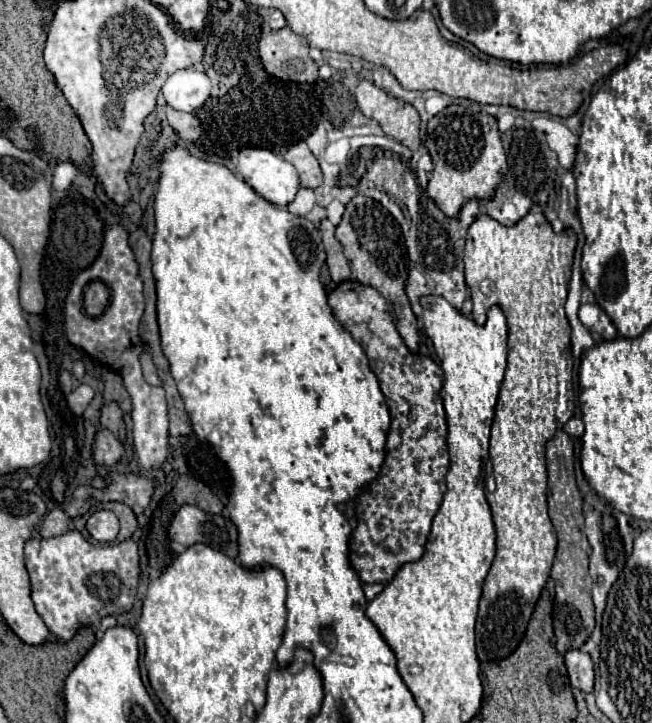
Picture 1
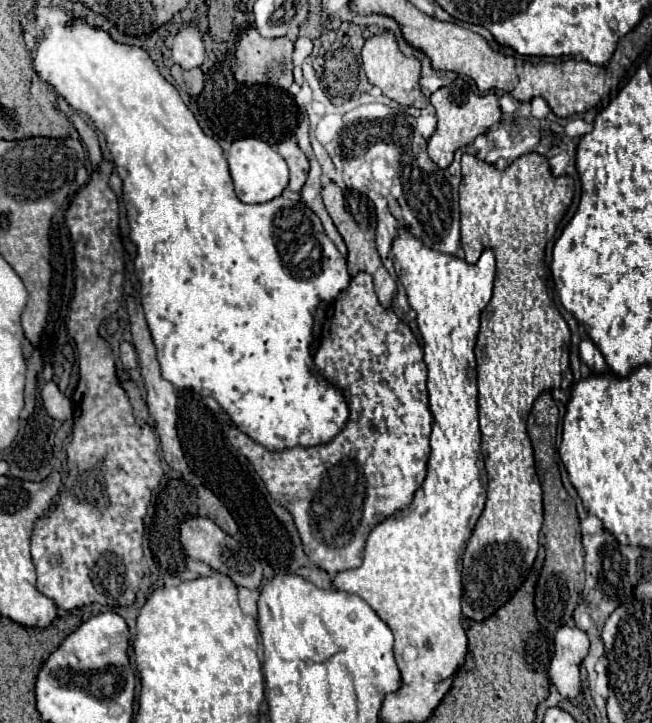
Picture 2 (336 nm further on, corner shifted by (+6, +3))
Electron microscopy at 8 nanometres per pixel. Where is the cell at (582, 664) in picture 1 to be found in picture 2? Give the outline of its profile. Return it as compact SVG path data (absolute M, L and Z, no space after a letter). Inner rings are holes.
M561 627L555 633L555 653L549 667L551 683L557 691L573 701L581 691L579 665L589 651L589 637L577 627Z

